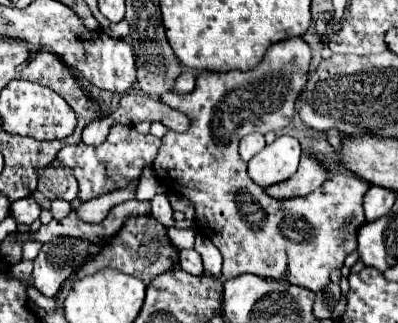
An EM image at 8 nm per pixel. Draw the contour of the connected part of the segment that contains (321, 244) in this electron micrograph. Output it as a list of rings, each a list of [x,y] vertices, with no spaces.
[[[292,37],[272,45],[264,59],[250,71],[228,71],[228,73],[202,73],[196,80],[191,93],[179,95],[166,92],[160,100],[184,112],[190,117],[190,127],[184,133],[166,133],[162,139],[162,147],[154,159],[154,171],[158,181],[184,197],[188,197],[196,207],[194,225],[198,231],[208,237],[222,253],[224,279],[238,277],[242,273],[252,273],[260,277],[286,279],[292,285],[320,291],[330,283],[330,271],[340,269],[348,253],[356,249],[356,233],[364,223],[362,199],[370,189],[370,183],[350,175],[336,173],[324,181],[320,189],[306,197],[296,199],[272,199],[258,187],[246,173],[246,163],[238,155],[238,141],[248,133],[268,133],[286,129],[296,115],[296,97],[304,89],[308,81],[308,69],[312,61],[312,51],[302,37]]]

